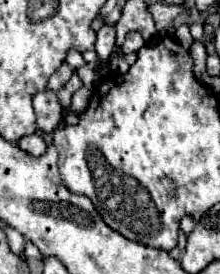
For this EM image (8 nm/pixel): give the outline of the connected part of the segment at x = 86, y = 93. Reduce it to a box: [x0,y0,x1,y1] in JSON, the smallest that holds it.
[68,87,90,113]

